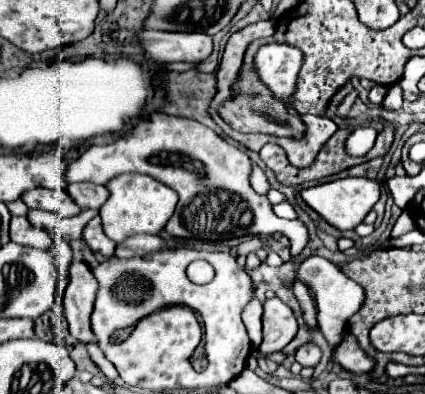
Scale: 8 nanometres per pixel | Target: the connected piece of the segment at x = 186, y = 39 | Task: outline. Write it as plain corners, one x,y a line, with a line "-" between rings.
144,29
140,33
140,43
146,55
156,63
174,61
204,61
212,53
212,37
204,33
168,33

